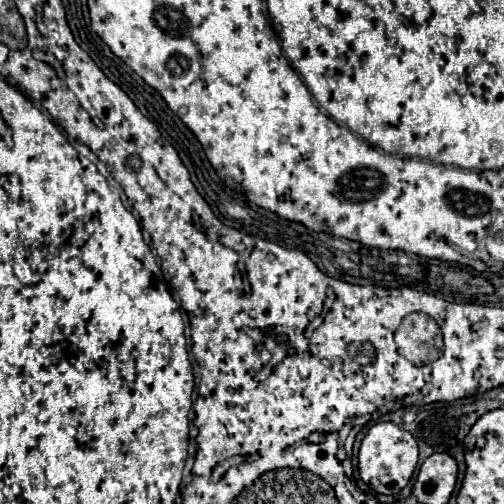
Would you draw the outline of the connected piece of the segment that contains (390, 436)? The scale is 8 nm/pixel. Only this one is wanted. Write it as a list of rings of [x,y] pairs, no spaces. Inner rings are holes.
[[[378,422],[370,426],[358,452],[360,478],[378,494],[398,494],[412,478],[418,464],[418,444],[414,436],[394,422]]]

